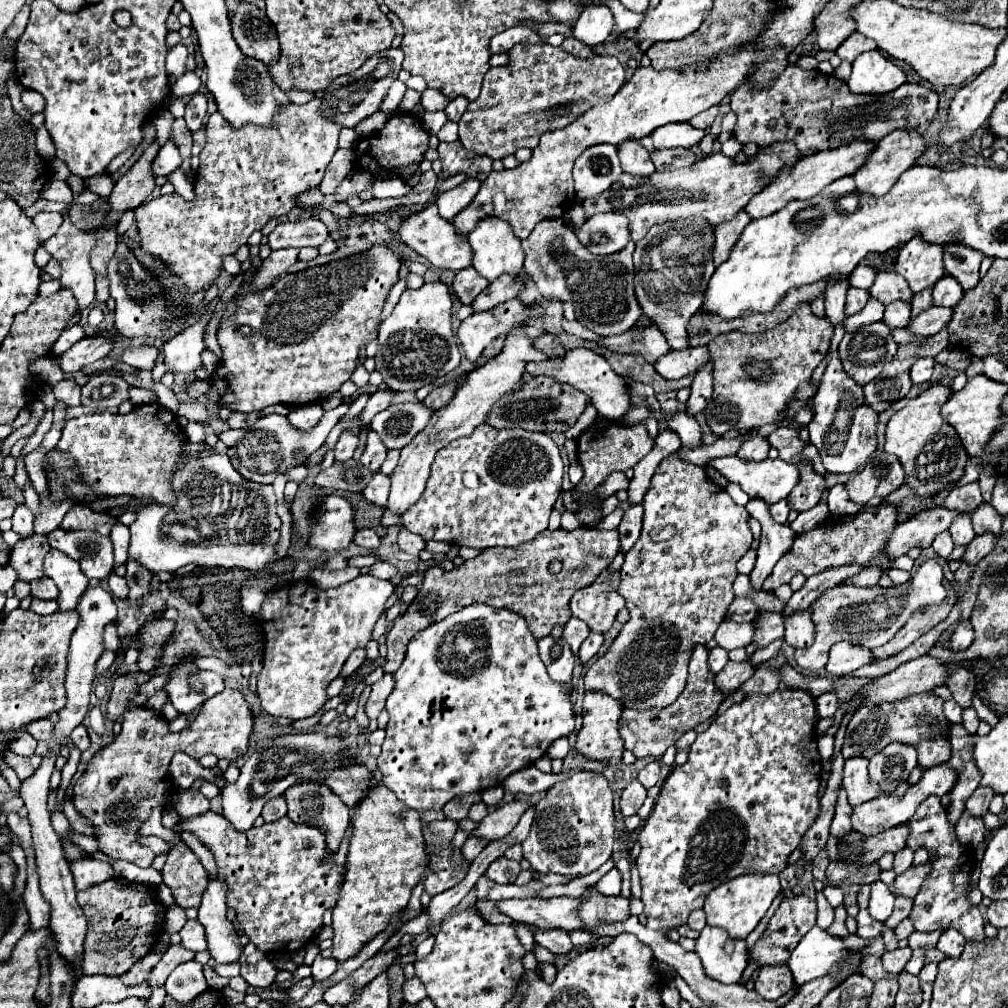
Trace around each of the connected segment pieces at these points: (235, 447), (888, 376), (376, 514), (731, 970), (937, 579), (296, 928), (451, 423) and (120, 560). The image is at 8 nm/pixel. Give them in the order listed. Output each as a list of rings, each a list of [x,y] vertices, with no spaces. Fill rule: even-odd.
[[[339,405],[331,411],[325,411],[319,425],[315,425],[311,433],[295,431],[295,427],[291,427],[285,415],[267,415],[267,417],[261,417],[261,421],[255,423],[255,427],[251,429],[227,429],[219,437],[227,445],[227,455],[233,467],[243,477],[247,477],[249,481],[257,481],[257,483],[273,483],[279,473],[285,473],[287,469],[295,467],[295,461],[291,461],[291,455],[295,457],[295,449],[303,449],[307,457],[315,453],[325,443],[333,425],[347,413],[347,409],[349,405]]]
[[[941,329],[941,333],[935,333],[923,341],[913,341],[913,343],[907,343],[907,345],[899,345],[893,361],[889,361],[885,367],[883,367],[883,373],[875,379],[875,381],[869,381],[865,387],[863,387],[863,393],[867,397],[867,405],[871,405],[871,409],[875,409],[877,413],[885,411],[893,401],[899,401],[901,397],[905,397],[911,389],[911,377],[909,377],[909,369],[911,365],[919,359],[919,357],[935,357],[937,353],[941,353],[945,347],[949,345],[949,331],[947,329]]]
[[[343,493],[343,495],[347,497],[347,501],[351,501],[351,507],[353,507],[353,513],[355,513],[355,527],[359,527],[359,529],[361,527],[379,529],[379,519],[385,513],[383,507],[371,505],[361,495],[355,495],[355,493]]]
[[[703,927],[695,951],[701,957],[705,973],[721,983],[739,983],[749,963],[745,941],[731,939],[719,927]]]
[[[927,559],[921,565],[921,583],[911,581],[911,587],[905,589],[901,585],[893,587],[849,587],[849,585],[837,585],[833,589],[827,589],[815,603],[813,603],[813,621],[817,627],[815,643],[809,649],[795,651],[795,661],[801,669],[807,671],[821,671],[827,663],[827,653],[831,645],[839,641],[849,641],[853,645],[863,645],[867,649],[875,649],[885,645],[889,639],[895,637],[895,633],[907,623],[907,619],[921,609],[923,605],[939,603],[945,599],[945,589],[941,585],[943,581],[943,569],[935,559]]]
[[[203,813],[195,817],[181,817],[177,827],[181,831],[193,833],[213,855],[219,865],[219,877],[227,883],[227,907],[237,915],[239,929],[249,937],[249,941],[263,953],[299,951],[323,925],[325,909],[331,909],[339,899],[339,887],[345,869],[339,869],[333,859],[325,861],[325,833],[317,827],[295,825],[289,817],[281,817],[273,823],[263,823],[261,827],[251,827],[245,833],[237,833],[231,823],[217,813]]]
[[[525,325],[513,327],[505,337],[505,345],[503,345],[501,353],[497,357],[493,357],[491,361],[487,361],[485,365],[473,369],[465,377],[465,381],[461,381],[453,401],[447,403],[445,407],[437,409],[437,413],[431,417],[427,427],[421,433],[417,433],[411,439],[411,443],[407,443],[401,449],[399,465],[391,473],[391,491],[389,491],[389,499],[387,499],[387,507],[385,507],[387,511],[395,513],[395,517],[399,519],[399,523],[397,523],[399,529],[405,529],[403,515],[409,509],[409,505],[417,503],[417,499],[421,497],[421,493],[425,489],[425,481],[429,477],[429,469],[431,469],[431,463],[435,459],[435,453],[441,447],[445,447],[449,441],[459,439],[459,437],[467,437],[479,425],[485,425],[487,413],[493,409],[493,405],[497,405],[507,393],[513,393],[515,389],[519,389],[527,363],[539,363],[543,359],[547,359],[547,355],[543,351],[539,351],[533,345],[533,341],[527,337]]]
[[[113,523],[111,527],[111,541],[113,541],[113,547],[115,547],[115,567],[121,567],[125,561],[127,561],[127,547],[129,547],[129,529],[123,525],[123,523]]]

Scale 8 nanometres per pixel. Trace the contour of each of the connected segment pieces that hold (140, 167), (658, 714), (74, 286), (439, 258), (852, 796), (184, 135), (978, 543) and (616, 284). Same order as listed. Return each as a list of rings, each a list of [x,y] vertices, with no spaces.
[[[155,139],[149,145],[149,149],[141,155],[141,159],[131,167],[131,171],[115,183],[113,193],[109,195],[111,213],[109,213],[107,225],[111,225],[113,221],[119,221],[119,215],[125,213],[127,209],[135,209],[143,205],[145,199],[153,193],[155,175],[151,173],[151,165],[157,153],[159,153],[159,141]]]
[[[695,645],[689,659],[689,677],[683,693],[677,697],[675,703],[663,709],[623,709],[619,719],[619,735],[625,743],[625,749],[629,749],[635,757],[661,757],[683,733],[689,729],[695,729],[705,719],[713,717],[719,709],[719,703],[727,695],[715,685],[715,675],[709,671],[707,665],[707,649],[703,645]]]
[[[67,211],[61,213],[63,215],[63,225],[59,227],[59,233],[55,233],[55,237],[43,241],[43,249],[53,257],[57,259],[59,267],[61,267],[61,289],[69,289],[73,291],[73,297],[77,299],[77,305],[79,305],[79,311],[83,311],[85,307],[91,305],[93,297],[95,297],[95,283],[93,283],[93,269],[89,265],[89,251],[91,247],[95,245],[95,237],[93,233],[87,233],[79,227],[75,227],[71,223],[71,219],[67,217]]]
[[[429,203],[425,209],[421,209],[419,213],[413,213],[405,219],[401,219],[399,229],[395,231],[397,239],[403,241],[405,245],[409,245],[413,251],[417,251],[419,255],[423,255],[425,259],[429,259],[433,263],[433,267],[441,267],[441,269],[465,269],[471,265],[471,247],[465,239],[459,239],[453,225],[449,221],[443,221],[435,209],[435,203]]]
[[[855,757],[845,761],[845,771],[843,771],[843,787],[847,791],[849,797],[849,805],[861,805],[865,801],[871,801],[875,797],[881,795],[895,795],[901,797],[903,793],[907,793],[907,781],[901,783],[899,787],[895,787],[893,791],[881,791],[879,785],[875,785],[875,781],[869,779],[869,771],[867,771],[869,761],[863,757]]]
[[[176,119],[173,123],[173,129],[171,129],[171,139],[179,145],[179,151],[181,157],[191,157],[191,149],[193,141],[191,141],[191,131],[187,129],[185,121],[183,119]]]
[[[983,533],[983,535],[977,535],[969,545],[967,545],[967,551],[963,555],[963,561],[967,563],[979,563],[985,555],[989,555],[995,545],[997,545],[997,537],[993,533]]]
[[[543,219],[523,241],[525,273],[533,279],[545,299],[577,303],[577,321],[597,335],[611,337],[631,329],[641,315],[633,287],[633,249],[635,243],[629,241],[619,253],[593,255],[577,241],[575,233],[567,229],[561,219]]]

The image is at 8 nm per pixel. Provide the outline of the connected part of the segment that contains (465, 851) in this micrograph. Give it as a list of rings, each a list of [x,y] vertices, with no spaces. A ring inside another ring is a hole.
[[[471,835],[471,837],[465,841],[463,849],[461,849],[461,859],[467,861],[467,863],[471,863],[471,861],[483,851],[485,845],[487,845],[485,839],[479,839],[479,837],[473,837],[473,835]]]

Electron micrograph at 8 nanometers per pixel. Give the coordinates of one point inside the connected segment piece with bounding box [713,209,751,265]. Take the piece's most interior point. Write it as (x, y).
(725, 235)

